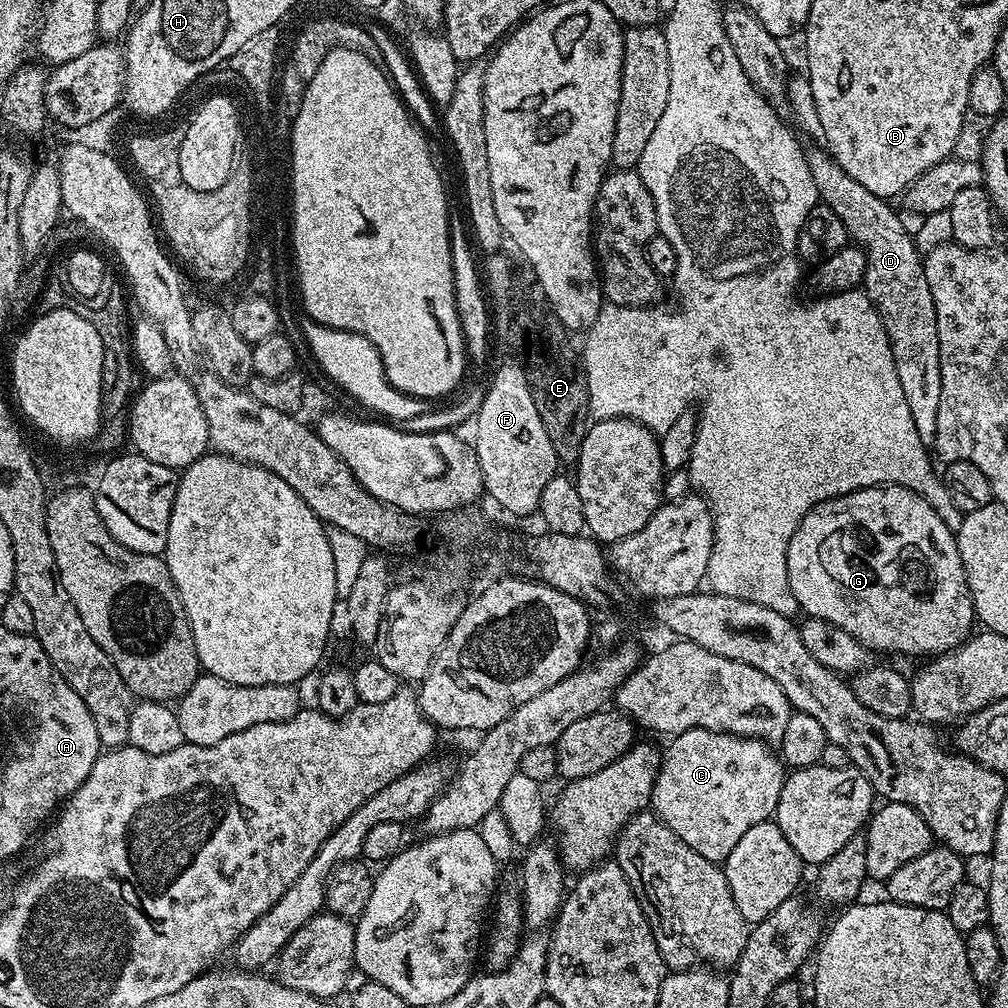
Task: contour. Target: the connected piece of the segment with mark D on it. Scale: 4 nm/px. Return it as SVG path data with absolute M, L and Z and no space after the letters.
M809 147L806 155L817 197L842 218L842 226L846 226L851 243L866 254L862 290L884 323L894 366L898 370L898 383L902 385L910 418L914 418L918 438L922 438L925 446L935 445L938 405L942 403L942 366L934 298L926 282L922 253L916 247L913 233L908 233L907 226L885 197L870 194L862 182L854 182L854 178L850 178L823 147Z

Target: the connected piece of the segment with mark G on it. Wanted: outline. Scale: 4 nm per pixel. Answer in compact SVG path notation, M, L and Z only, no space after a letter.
M879 484L877 488L860 488L857 492L851 492L845 496L839 496L833 500L827 500L821 504L816 504L810 511L802 518L802 522L794 530L794 538L790 538L790 546L788 547L788 553L786 554L786 570L788 571L789 588L794 594L794 598L800 603L801 609L807 613L811 619L825 620L830 622L834 626L838 626L842 630L846 630L846 634L850 634L856 639L859 644L863 644L865 648L876 652L901 652L904 656L924 656L920 658L931 658L933 656L941 656L943 652L953 652L959 644L963 644L969 636L973 635L974 627L977 623L976 612L972 609L972 595L968 589L968 583L966 582L966 574L964 573L964 567L962 566L962 558L958 554L958 546L956 545L956 534L950 530L950 526L946 526L946 522L942 522L942 518L938 518L938 514L934 510L934 506L930 506L930 502L926 502L926 498L922 498L914 490L909 488L903 488L897 484Z

